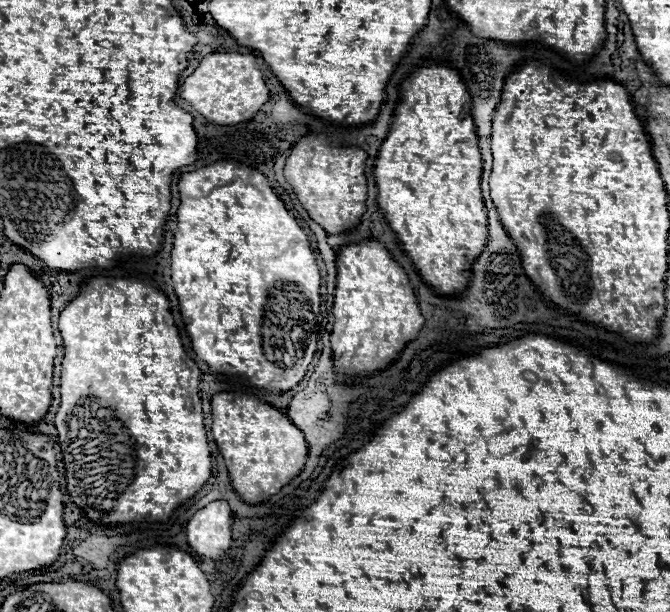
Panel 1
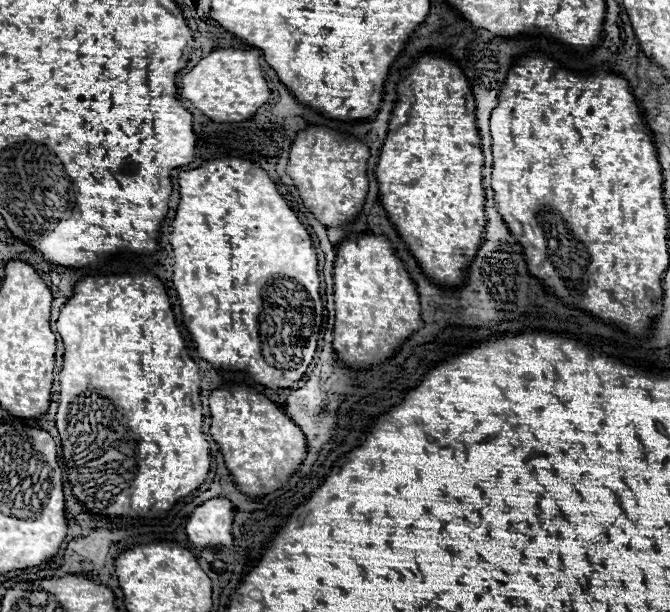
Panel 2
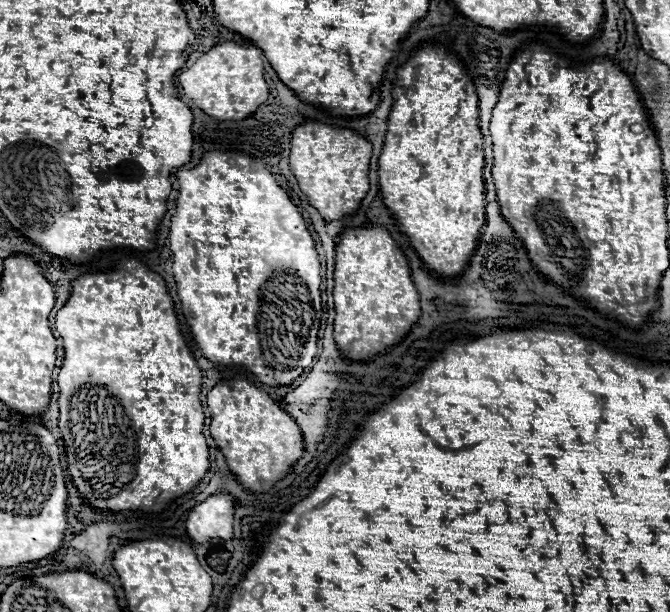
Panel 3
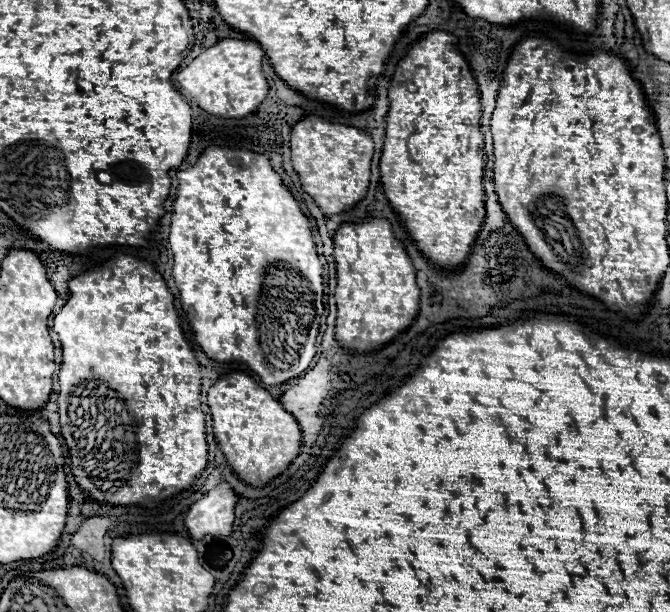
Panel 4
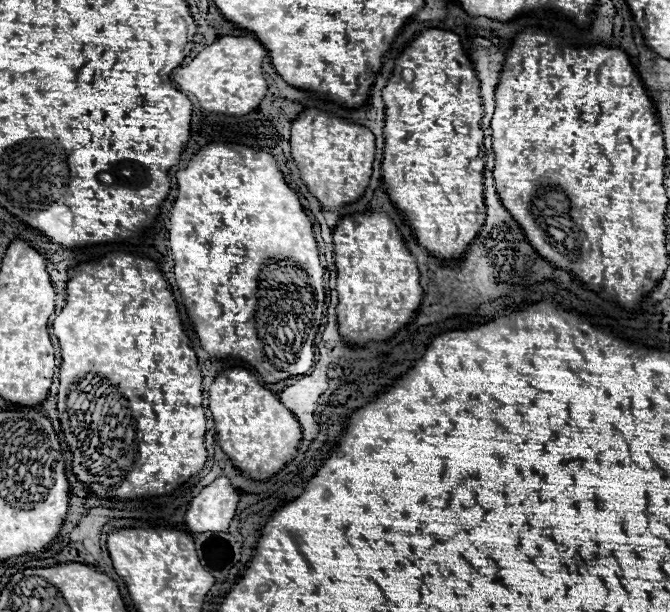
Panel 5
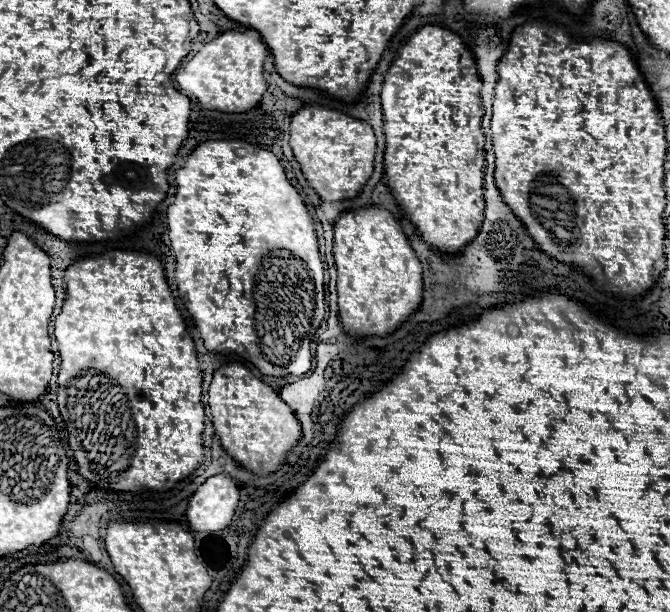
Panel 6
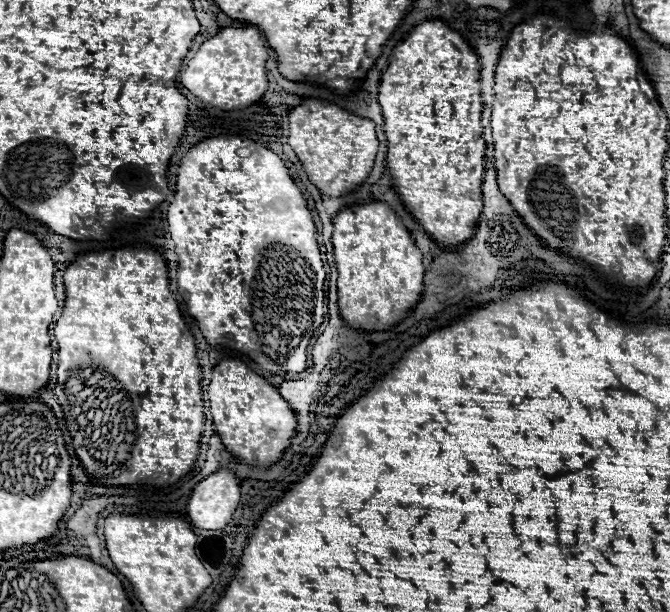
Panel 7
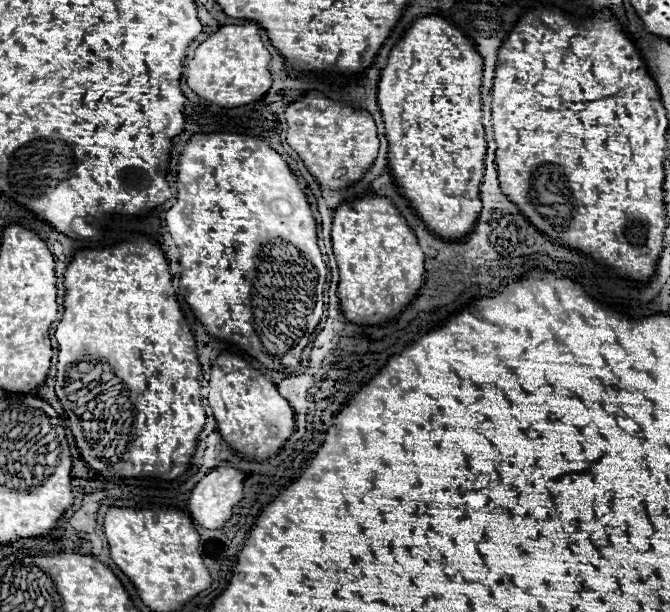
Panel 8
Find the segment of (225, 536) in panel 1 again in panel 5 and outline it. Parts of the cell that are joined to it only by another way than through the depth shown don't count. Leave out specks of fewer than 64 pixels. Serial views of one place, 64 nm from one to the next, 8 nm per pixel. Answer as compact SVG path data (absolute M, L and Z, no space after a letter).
M226 476L216 478L190 502L186 512L186 524L190 532L228 532L238 500L240 492L230 484L230 480Z

